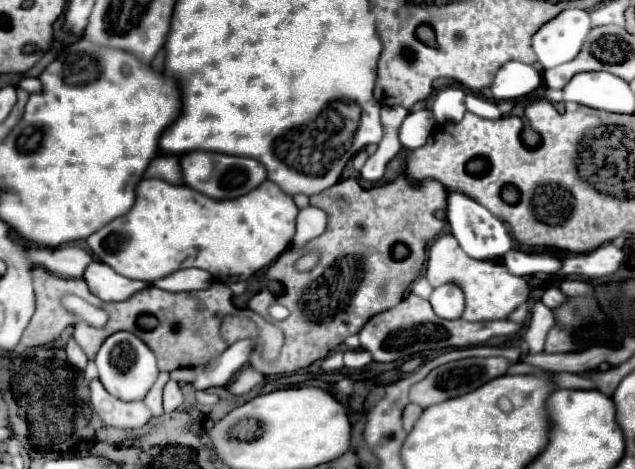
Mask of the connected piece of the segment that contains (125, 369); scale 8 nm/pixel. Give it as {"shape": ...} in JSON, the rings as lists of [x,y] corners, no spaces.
{"shape":[[[119,331],[105,339],[95,357],[95,363],[99,367],[99,379],[105,385],[105,389],[123,401],[143,399],[159,375],[155,353],[137,335],[129,331]]]}

